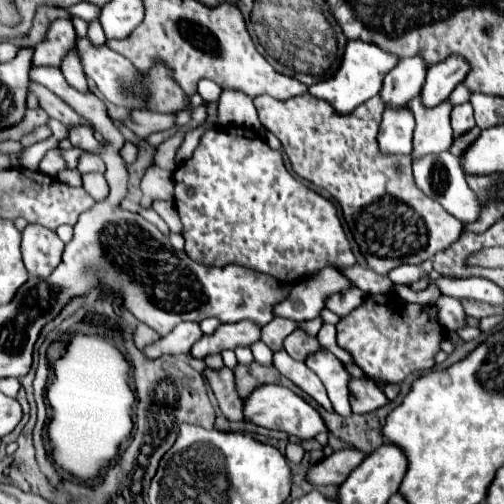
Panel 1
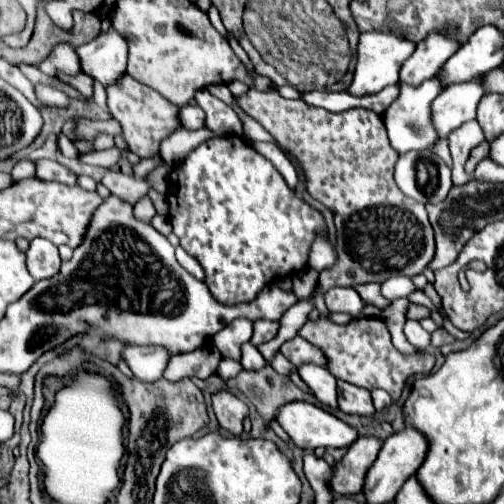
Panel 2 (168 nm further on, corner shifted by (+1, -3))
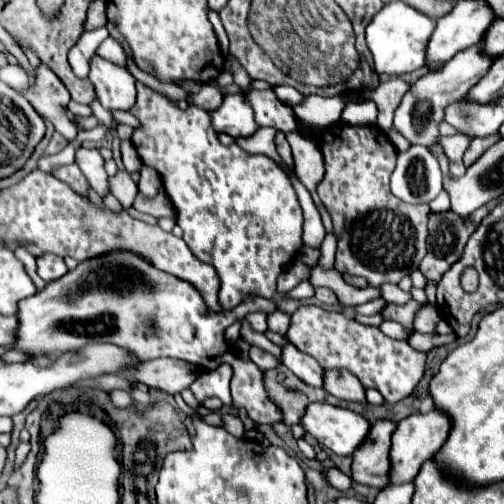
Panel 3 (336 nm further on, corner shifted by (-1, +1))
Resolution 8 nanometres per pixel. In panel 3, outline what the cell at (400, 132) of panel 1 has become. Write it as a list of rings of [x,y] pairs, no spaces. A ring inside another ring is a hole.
[[[475,44],[467,50],[461,50],[459,54],[455,54],[449,62],[443,64],[441,70],[429,72],[427,76],[423,76],[421,80],[411,84],[409,94],[405,94],[401,106],[395,112],[395,128],[407,138],[411,140],[411,144],[421,144],[421,146],[429,146],[439,138],[437,132],[437,124],[443,120],[443,110],[449,102],[465,96],[491,68],[493,58],[485,52],[485,44]]]

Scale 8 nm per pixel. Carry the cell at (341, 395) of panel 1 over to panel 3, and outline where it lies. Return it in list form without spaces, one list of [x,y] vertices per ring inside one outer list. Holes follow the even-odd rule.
[[[283,344],[281,346],[281,364],[285,368],[289,368],[305,384],[321,386],[321,372],[323,372],[323,368],[311,356],[299,352],[291,344]]]

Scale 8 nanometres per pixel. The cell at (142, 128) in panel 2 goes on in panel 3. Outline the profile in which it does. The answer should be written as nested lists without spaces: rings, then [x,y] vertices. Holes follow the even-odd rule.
[[[137,82],[137,104],[131,114],[141,122],[141,128],[133,132],[133,146],[137,148],[143,164],[159,172],[167,196],[179,210],[177,224],[183,230],[185,244],[201,262],[215,266],[221,278],[221,306],[231,310],[249,294],[275,298],[279,274],[289,262],[295,260],[295,252],[303,246],[303,212],[285,170],[263,154],[249,154],[237,144],[223,146],[211,124],[209,112],[197,106],[181,110],[175,102],[141,82]]]

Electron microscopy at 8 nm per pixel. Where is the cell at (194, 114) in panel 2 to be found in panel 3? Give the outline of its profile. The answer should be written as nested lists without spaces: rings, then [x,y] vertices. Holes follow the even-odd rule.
[[[245,94],[225,96],[221,108],[217,112],[211,112],[211,116],[213,116],[213,128],[233,138],[249,138],[259,130],[255,122],[255,112]]]

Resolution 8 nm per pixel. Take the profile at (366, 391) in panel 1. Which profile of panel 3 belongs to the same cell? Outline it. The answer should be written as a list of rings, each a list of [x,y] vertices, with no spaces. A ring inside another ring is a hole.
[[[345,370],[323,372],[323,388],[341,400],[365,402],[365,388],[351,372],[345,372]]]

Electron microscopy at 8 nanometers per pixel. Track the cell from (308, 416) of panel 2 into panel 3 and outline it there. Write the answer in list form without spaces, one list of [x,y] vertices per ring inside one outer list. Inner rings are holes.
[[[329,402],[309,404],[303,416],[303,426],[317,438],[317,442],[333,450],[337,456],[353,456],[371,428],[369,420],[361,414],[349,408],[331,406]]]

